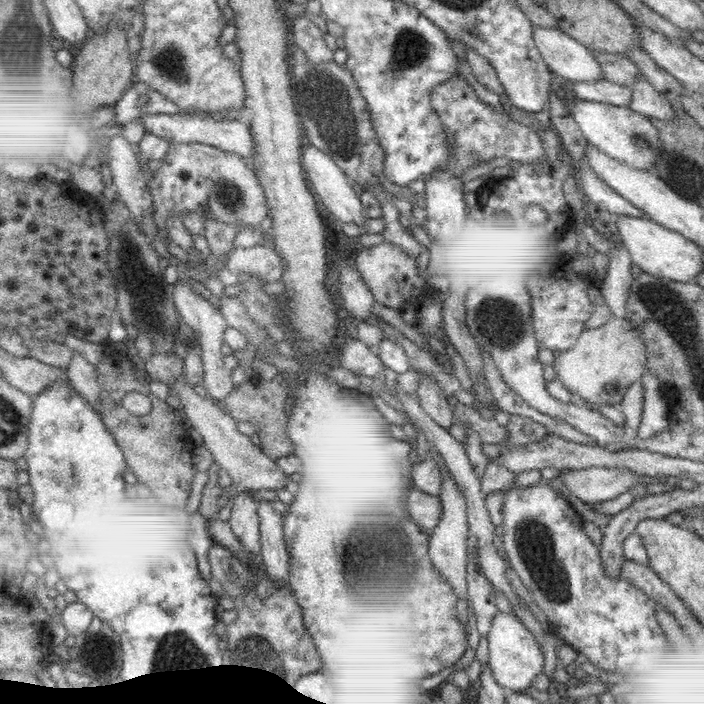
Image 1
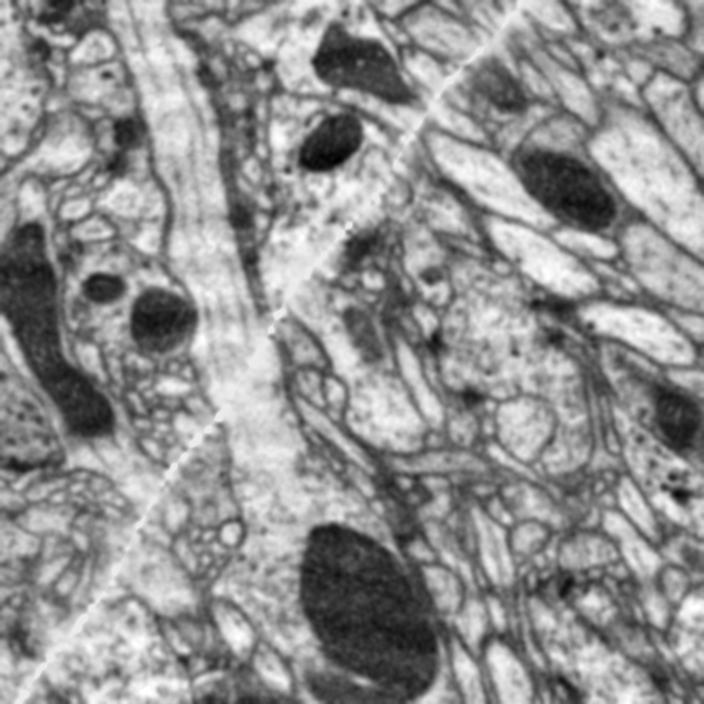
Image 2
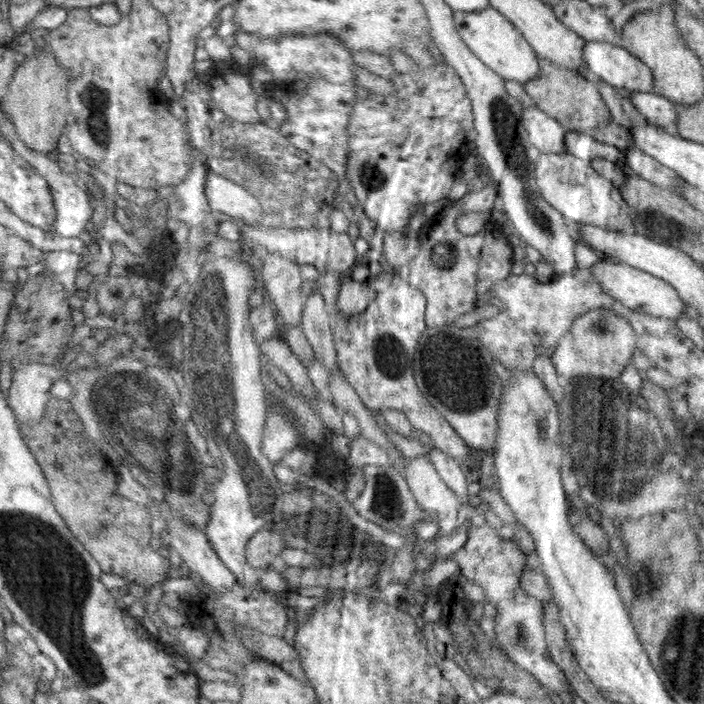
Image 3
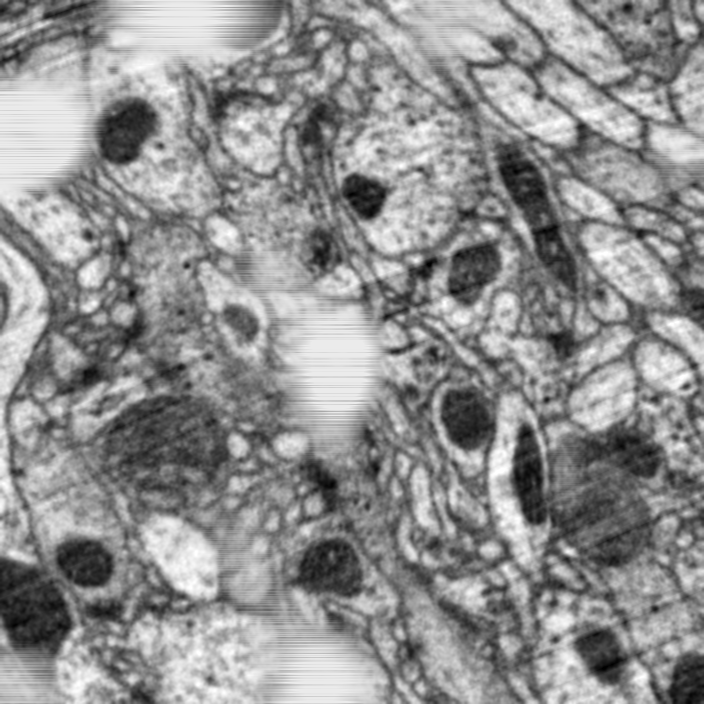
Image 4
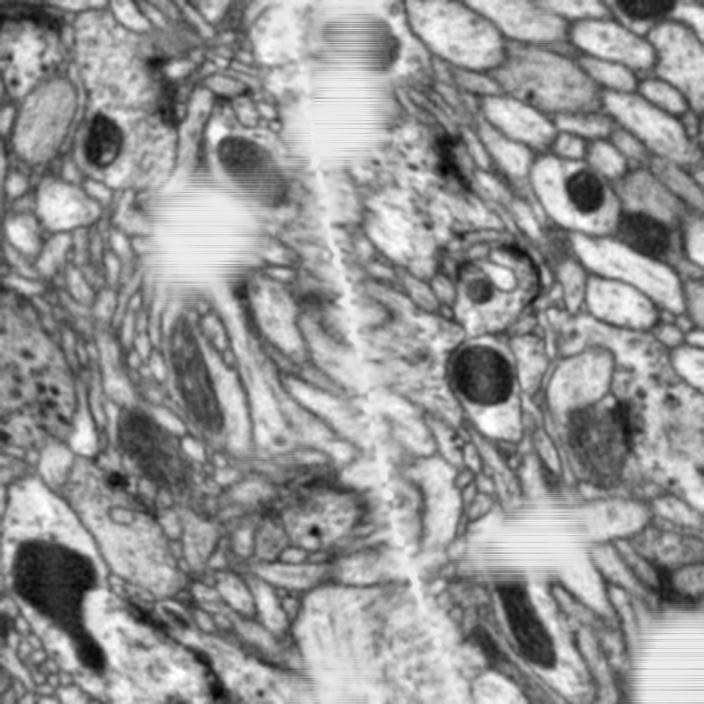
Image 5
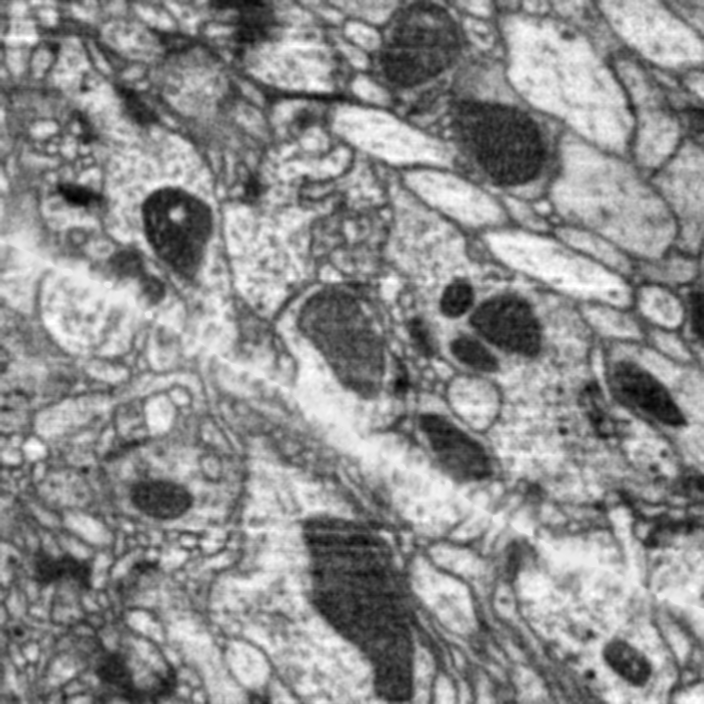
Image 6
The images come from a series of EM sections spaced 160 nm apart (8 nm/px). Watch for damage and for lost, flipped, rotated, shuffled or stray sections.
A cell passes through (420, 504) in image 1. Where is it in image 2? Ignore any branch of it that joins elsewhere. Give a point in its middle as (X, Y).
(443, 588)

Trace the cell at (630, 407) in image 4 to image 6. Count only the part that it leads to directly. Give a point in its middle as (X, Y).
(476, 401)

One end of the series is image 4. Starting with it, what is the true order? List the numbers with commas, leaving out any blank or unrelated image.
4, 3, 5, 1, 2, 6

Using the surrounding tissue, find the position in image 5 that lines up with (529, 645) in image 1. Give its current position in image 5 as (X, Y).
(515, 694)

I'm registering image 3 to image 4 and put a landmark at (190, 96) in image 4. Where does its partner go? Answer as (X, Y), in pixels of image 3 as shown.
(170, 59)

